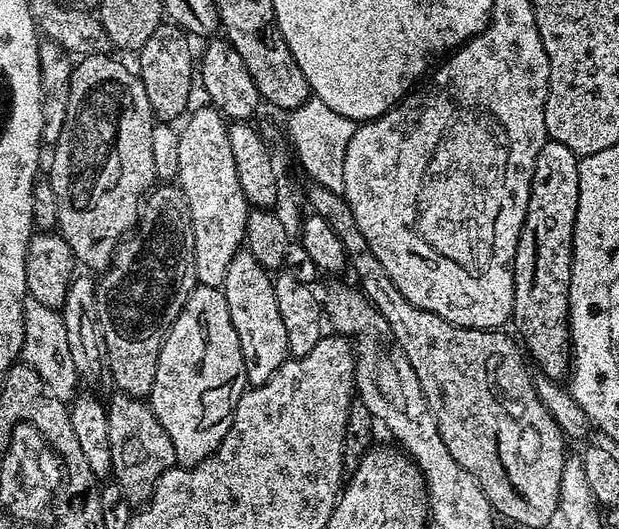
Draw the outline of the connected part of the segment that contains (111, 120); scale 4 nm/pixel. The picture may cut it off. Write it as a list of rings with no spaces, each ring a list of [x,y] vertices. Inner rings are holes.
[[[97,53],[91,57],[83,57],[75,64],[72,71],[72,91],[68,95],[68,119],[64,119],[64,131],[60,131],[60,139],[57,145],[53,146],[52,153],[54,158],[50,161],[50,174],[48,180],[55,195],[55,201],[58,204],[58,223],[57,232],[61,233],[62,238],[68,243],[68,247],[72,247],[75,262],[82,261],[87,270],[97,271],[105,270],[110,260],[114,258],[114,250],[118,244],[122,242],[122,238],[130,232],[138,223],[138,210],[142,207],[142,199],[150,192],[155,184],[154,168],[152,167],[152,131],[156,124],[156,118],[152,107],[148,103],[148,91],[144,91],[144,83],[141,77],[133,68],[130,69],[126,65],[121,65],[114,58],[114,55]]]

